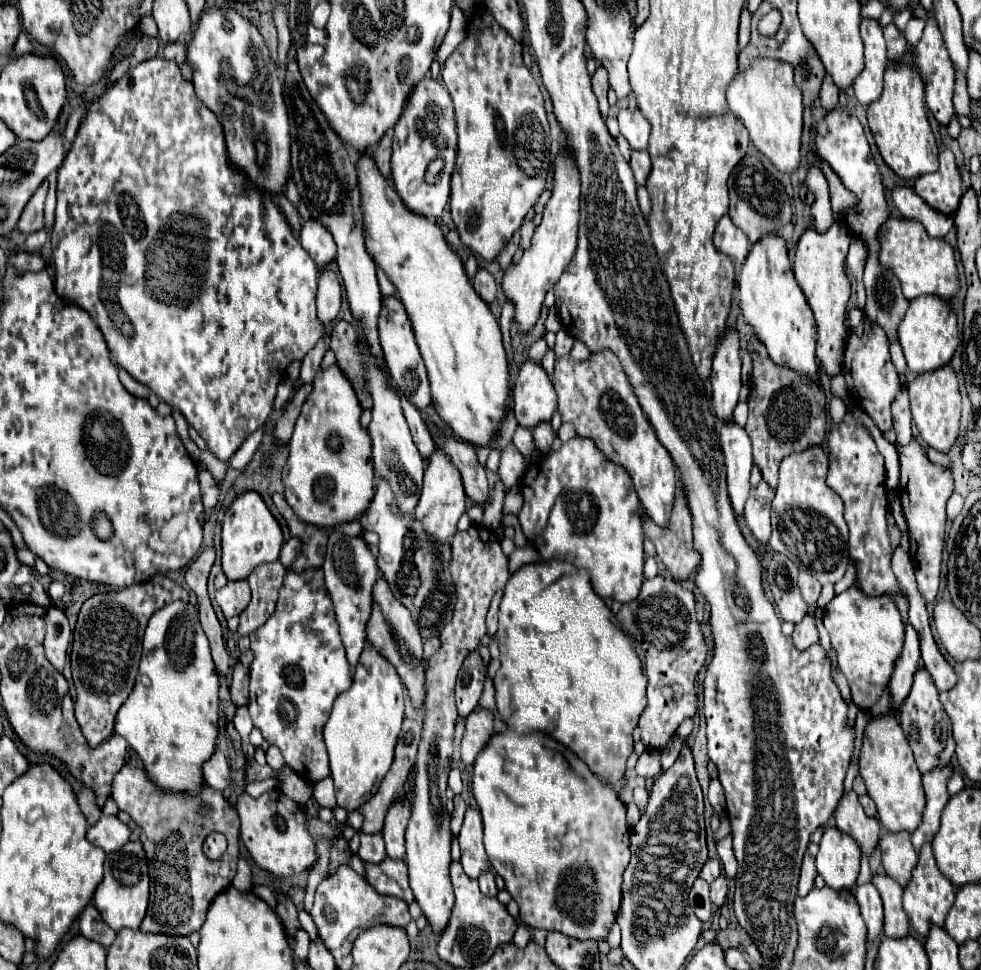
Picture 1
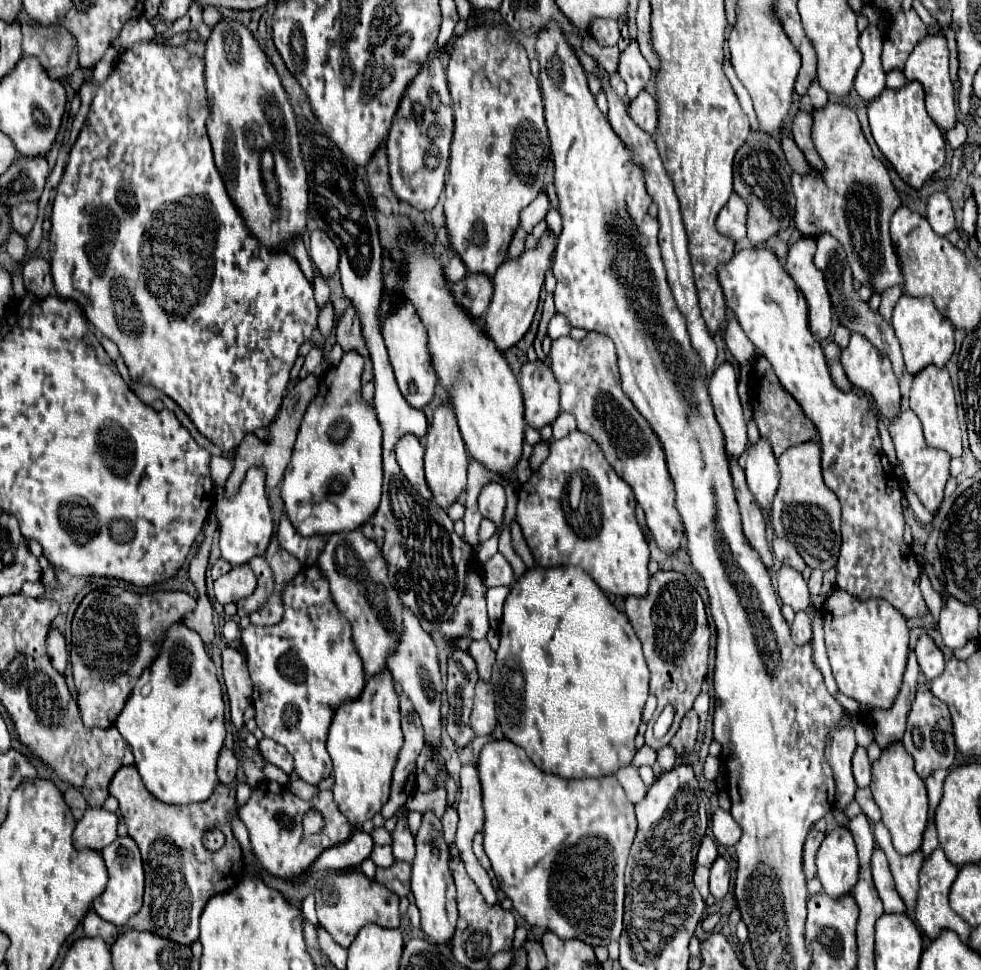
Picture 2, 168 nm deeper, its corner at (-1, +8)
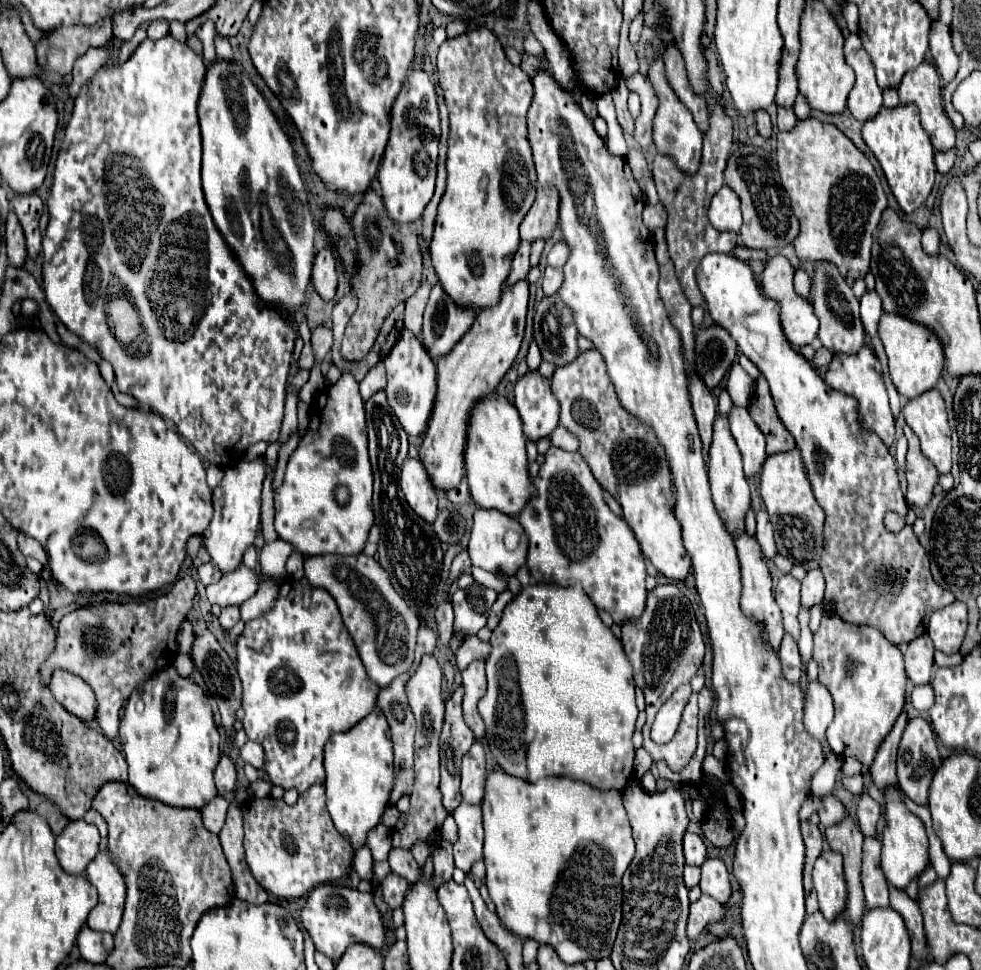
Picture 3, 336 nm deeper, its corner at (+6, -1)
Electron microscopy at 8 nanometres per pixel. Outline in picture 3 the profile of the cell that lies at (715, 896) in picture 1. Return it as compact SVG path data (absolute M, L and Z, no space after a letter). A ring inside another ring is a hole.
M708 858L702 864L700 888L702 888L702 894L718 900L720 904L724 904L730 898L730 894L732 894L730 876L728 876L728 870L726 870L726 866L724 866L722 860Z

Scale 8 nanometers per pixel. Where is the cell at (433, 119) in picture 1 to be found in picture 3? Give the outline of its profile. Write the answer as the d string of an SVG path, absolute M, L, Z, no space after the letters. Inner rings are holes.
M410 70L390 114L390 140L378 170L384 206L388 216L400 224L422 218L426 204L432 200L440 146L440 118L436 86L424 70Z

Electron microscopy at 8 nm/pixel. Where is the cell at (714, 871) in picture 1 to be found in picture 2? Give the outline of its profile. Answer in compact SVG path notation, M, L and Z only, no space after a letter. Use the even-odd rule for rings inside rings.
M705 835L701 839L701 847L699 847L699 853L697 853L697 863L705 865L705 867L711 867L715 857L717 857L717 843L715 843L713 837Z

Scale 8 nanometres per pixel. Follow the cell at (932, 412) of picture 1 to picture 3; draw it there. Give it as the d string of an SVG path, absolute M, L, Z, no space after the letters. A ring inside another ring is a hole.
M932 388L912 400L902 408L906 424L920 438L922 452L938 468L940 474L950 472L950 424L946 418L946 406L942 394Z

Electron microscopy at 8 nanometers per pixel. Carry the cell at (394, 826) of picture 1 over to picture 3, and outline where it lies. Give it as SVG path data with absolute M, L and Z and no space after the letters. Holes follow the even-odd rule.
M392 848L390 856L388 856L390 868L394 874L406 878L408 882L416 882L418 874L420 874L420 866L416 864L416 860L412 858L412 854L404 848Z

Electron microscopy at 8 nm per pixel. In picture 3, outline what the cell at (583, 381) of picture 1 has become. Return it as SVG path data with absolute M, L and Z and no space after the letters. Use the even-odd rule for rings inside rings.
M586 350L578 354L576 362L556 368L550 386L560 402L560 424L578 438L580 454L600 486L622 504L624 520L640 542L644 556L666 578L684 580L690 572L690 556L682 544L680 524L674 518L672 476L666 452L654 432L622 408L600 352Z

